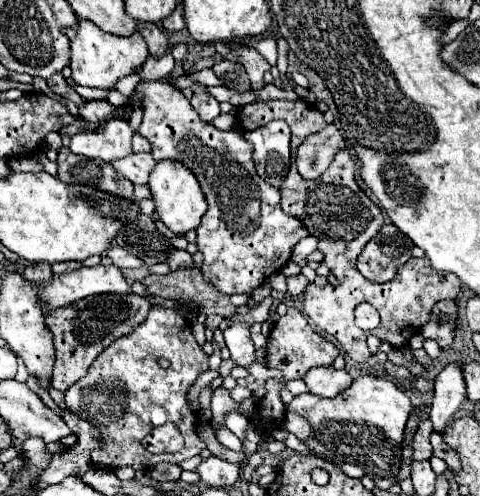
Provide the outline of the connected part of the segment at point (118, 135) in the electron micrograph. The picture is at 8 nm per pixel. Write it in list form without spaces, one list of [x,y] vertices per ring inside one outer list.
[[[109,120],[101,132],[79,132],[71,138],[69,150],[87,158],[101,158],[105,162],[113,162],[129,156],[133,130],[125,120]]]

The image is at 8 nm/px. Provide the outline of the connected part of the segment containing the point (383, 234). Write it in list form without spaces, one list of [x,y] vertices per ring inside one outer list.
[[[383,224],[379,234],[365,244],[357,258],[357,270],[371,282],[389,282],[395,278],[397,268],[413,254],[413,242],[393,224]]]

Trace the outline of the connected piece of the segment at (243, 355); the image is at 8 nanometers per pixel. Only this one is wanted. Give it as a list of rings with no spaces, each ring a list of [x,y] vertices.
[[[233,322],[233,326],[227,328],[223,334],[225,334],[225,346],[231,352],[231,360],[237,366],[247,368],[249,364],[255,362],[255,348],[253,348],[249,324]]]

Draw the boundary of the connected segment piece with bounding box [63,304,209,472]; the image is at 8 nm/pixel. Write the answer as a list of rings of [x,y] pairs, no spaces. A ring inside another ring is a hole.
[[[153,304],[145,324],[139,324],[129,336],[115,340],[109,348],[105,348],[97,356],[97,360],[93,360],[93,364],[89,366],[89,372],[81,380],[77,380],[77,384],[73,384],[73,388],[67,388],[63,392],[67,410],[71,414],[79,416],[81,420],[87,420],[101,434],[101,448],[91,452],[91,462],[97,468],[105,468],[105,470],[117,470],[121,466],[131,466],[135,470],[145,472],[151,466],[155,466],[157,462],[179,464],[191,456],[197,456],[205,448],[205,444],[195,434],[197,416],[187,400],[187,394],[189,394],[189,388],[195,384],[197,376],[207,370],[207,360],[209,360],[209,356],[197,344],[197,340],[191,332],[189,320],[179,312],[179,308],[163,308],[163,306]],[[165,422],[173,422],[179,428],[179,432],[185,436],[185,448],[181,448],[175,454],[155,456],[141,446],[141,440],[155,426],[161,426]]]

